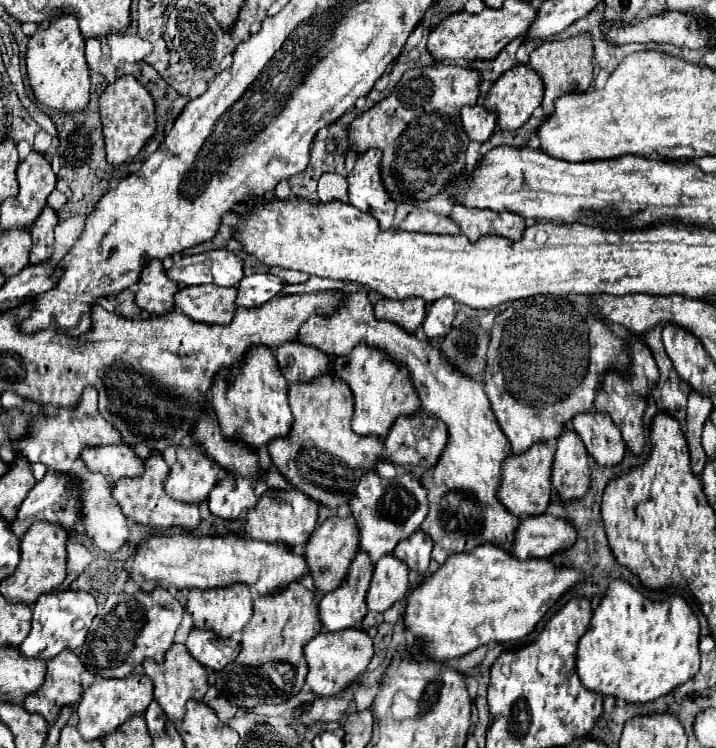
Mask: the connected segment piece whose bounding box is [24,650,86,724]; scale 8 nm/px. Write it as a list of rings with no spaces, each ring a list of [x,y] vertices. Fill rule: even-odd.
[[[62,650],[56,658],[48,660],[48,664],[46,664],[46,680],[40,686],[40,690],[36,690],[36,692],[26,696],[24,708],[28,712],[42,714],[48,720],[48,724],[54,724],[54,720],[56,720],[56,716],[58,716],[62,706],[76,704],[80,700],[80,694],[82,694],[82,680],[80,680],[80,676],[82,676],[84,670],[86,668],[84,668],[82,660],[78,658],[78,654],[74,650]]]

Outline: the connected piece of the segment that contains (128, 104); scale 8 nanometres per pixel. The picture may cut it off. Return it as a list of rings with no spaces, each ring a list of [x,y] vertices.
[[[120,76],[102,92],[100,116],[104,124],[106,160],[114,166],[130,162],[142,150],[146,140],[156,132],[154,98],[134,76]]]

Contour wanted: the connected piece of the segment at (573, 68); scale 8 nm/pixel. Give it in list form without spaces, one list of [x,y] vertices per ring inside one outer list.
[[[578,34],[570,36],[566,40],[556,40],[556,42],[542,42],[532,54],[530,54],[530,66],[540,74],[544,82],[544,100],[542,106],[546,110],[546,116],[554,110],[554,100],[574,86],[578,90],[588,90],[592,86],[594,78],[594,68],[592,68],[592,56],[594,56],[594,46],[592,46],[592,34]]]

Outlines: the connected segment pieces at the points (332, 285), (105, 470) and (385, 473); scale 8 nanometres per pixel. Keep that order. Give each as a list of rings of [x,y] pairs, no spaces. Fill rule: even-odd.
[[[311,276],[305,283],[286,284],[282,291],[277,295],[277,297],[282,297],[294,293],[310,293],[314,291],[325,291],[329,289],[342,291],[344,288],[345,281]]]
[[[128,444],[120,446],[86,446],[80,454],[84,464],[108,480],[118,482],[124,476],[140,476],[144,472],[142,460],[132,452]]]
[[[382,458],[382,460],[376,462],[376,472],[382,478],[394,478],[396,476],[396,466],[388,458]]]

